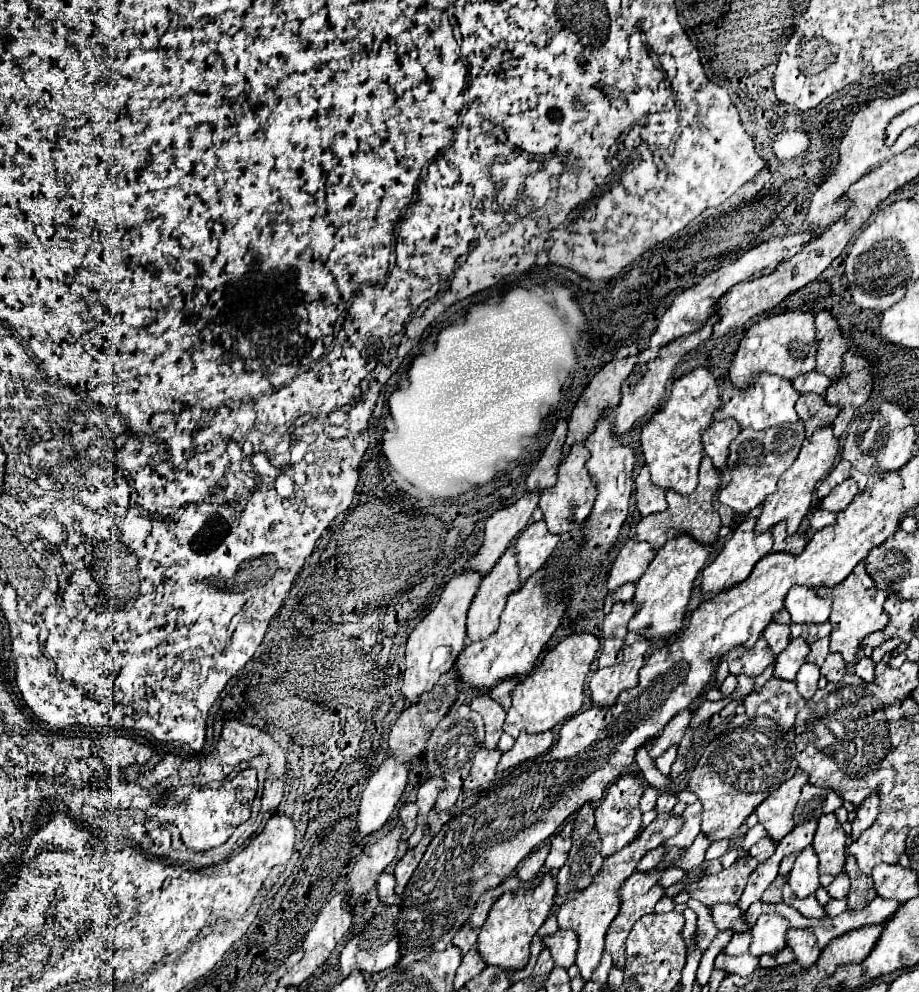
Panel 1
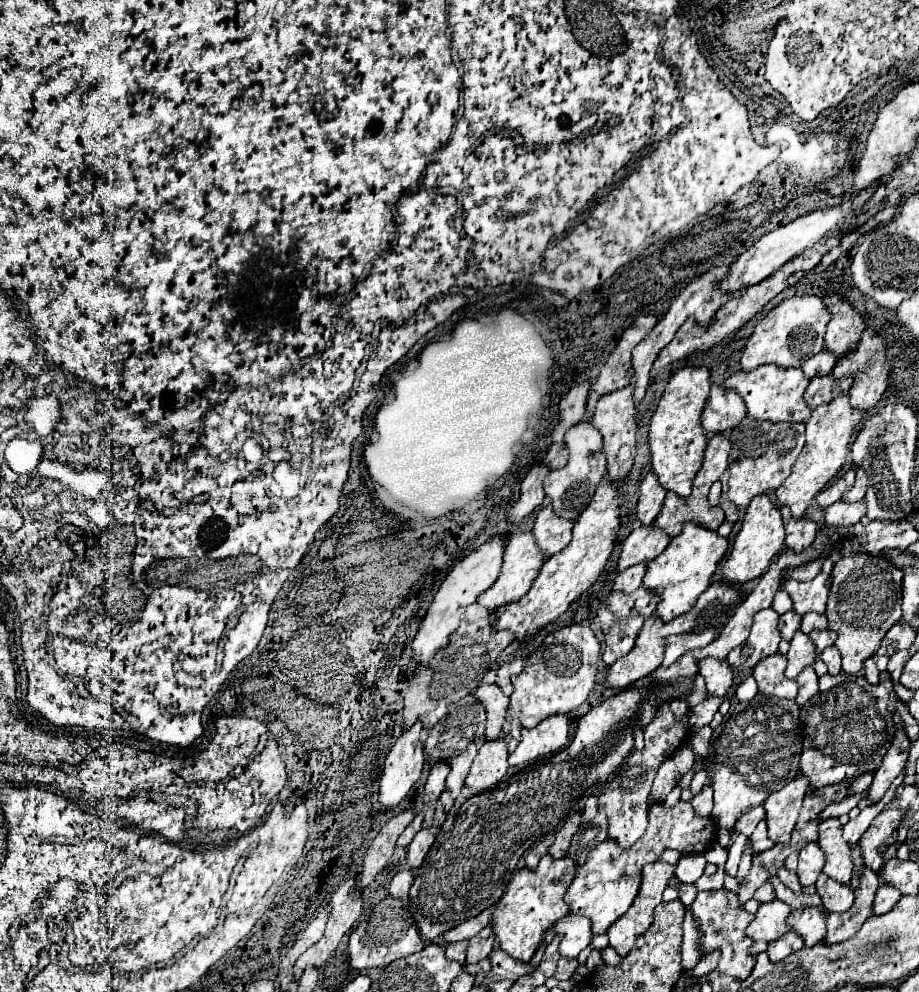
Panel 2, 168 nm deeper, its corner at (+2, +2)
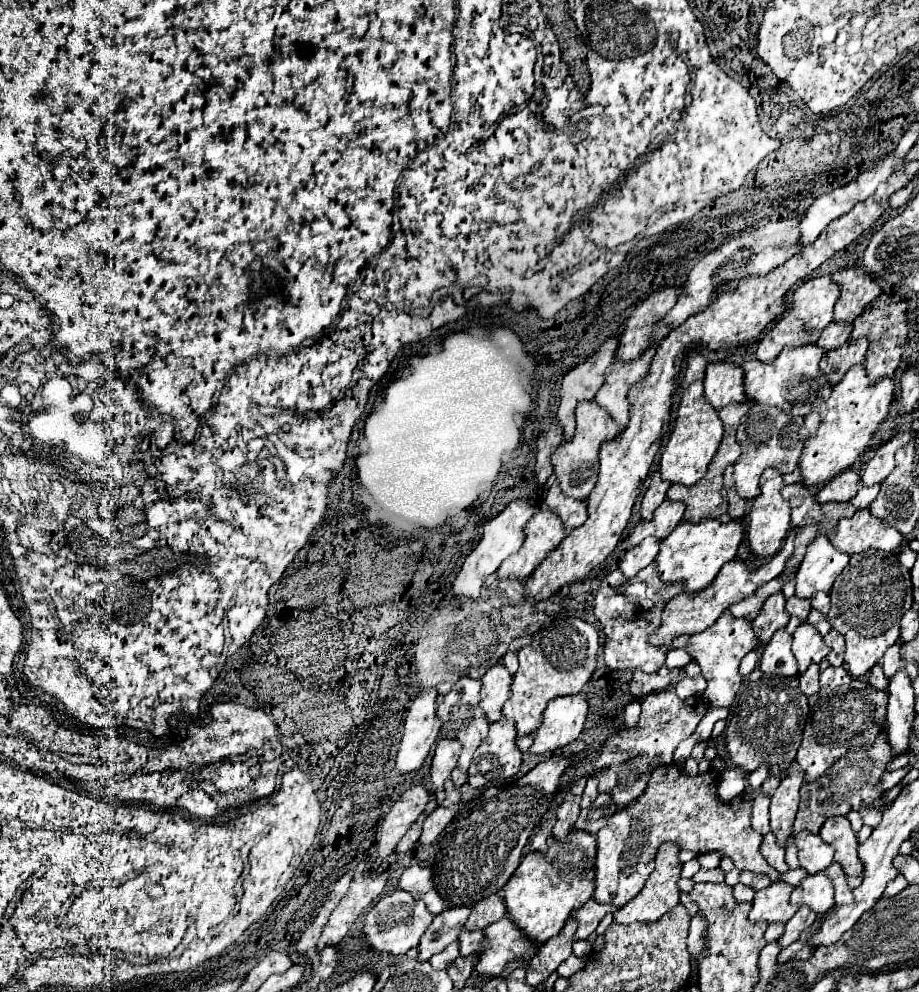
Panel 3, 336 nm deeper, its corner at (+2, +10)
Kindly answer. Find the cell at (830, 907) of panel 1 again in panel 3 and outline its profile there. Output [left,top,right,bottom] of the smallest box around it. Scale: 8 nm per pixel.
[593,763,779,907]

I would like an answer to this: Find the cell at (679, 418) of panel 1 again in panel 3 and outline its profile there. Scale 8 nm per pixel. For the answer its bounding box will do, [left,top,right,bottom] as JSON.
[659,351,723,485]

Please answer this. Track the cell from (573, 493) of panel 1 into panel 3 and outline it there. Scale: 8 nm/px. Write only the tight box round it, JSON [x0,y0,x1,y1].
[553,401,619,499]

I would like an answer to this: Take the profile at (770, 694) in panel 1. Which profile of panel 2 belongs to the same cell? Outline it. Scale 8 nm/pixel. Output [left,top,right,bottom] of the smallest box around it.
[753,653,797,699]

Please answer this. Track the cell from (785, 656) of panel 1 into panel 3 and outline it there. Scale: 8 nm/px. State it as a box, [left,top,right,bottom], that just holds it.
[793,623,829,673]

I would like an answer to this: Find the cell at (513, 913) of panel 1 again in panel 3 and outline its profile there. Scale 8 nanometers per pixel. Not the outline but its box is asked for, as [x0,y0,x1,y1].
[503,829,597,943]

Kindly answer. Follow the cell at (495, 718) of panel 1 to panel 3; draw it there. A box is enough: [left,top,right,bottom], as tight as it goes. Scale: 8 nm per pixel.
[481,663,513,723]

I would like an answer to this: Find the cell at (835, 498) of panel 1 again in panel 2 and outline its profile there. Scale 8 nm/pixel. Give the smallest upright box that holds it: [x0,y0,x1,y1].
[841,469,867,503]

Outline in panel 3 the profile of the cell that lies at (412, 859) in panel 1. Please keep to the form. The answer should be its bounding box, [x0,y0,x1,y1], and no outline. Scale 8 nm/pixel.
[419,779,461,845]

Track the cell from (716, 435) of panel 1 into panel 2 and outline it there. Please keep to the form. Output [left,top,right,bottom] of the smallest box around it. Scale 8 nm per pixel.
[701,385,745,435]

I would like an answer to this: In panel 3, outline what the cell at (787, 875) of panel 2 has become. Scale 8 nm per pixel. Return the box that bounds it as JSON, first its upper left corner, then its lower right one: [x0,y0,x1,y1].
[761,833,789,873]

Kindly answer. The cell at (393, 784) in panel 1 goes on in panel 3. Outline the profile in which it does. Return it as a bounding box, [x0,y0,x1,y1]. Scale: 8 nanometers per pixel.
[397,689,441,773]

